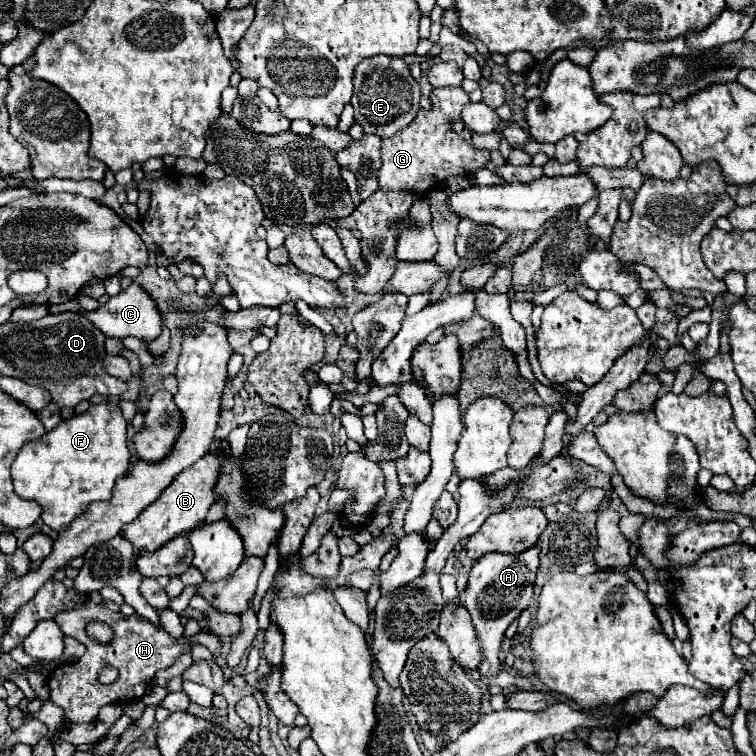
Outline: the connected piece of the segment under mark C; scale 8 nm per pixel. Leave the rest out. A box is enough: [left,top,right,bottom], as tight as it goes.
[48,282,160,342]

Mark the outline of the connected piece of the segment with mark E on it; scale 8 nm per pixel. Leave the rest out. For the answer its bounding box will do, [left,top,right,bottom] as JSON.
[352,54,420,136]

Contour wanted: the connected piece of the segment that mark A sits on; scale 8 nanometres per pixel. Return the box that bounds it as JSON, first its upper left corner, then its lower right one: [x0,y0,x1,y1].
[464,546,540,676]

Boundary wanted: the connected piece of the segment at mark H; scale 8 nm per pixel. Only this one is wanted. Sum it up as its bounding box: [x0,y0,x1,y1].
[48,604,222,722]

